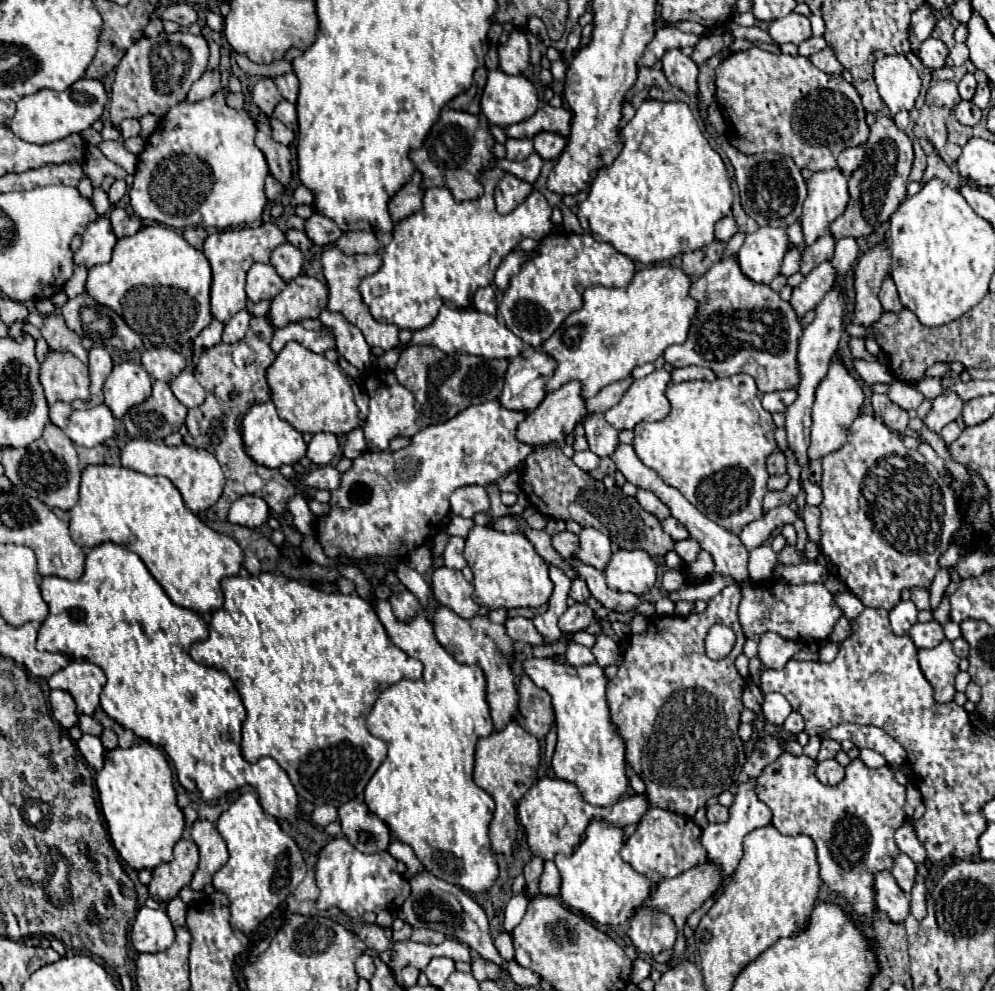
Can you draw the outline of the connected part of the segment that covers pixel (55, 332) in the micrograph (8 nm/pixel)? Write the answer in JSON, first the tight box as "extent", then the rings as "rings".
{"extent":[41,310,87,362],"rings":[[[59,310],[45,316],[41,334],[53,350],[67,350],[67,352],[75,354],[79,360],[87,362],[87,350],[81,344],[81,336],[65,326],[65,320],[61,318]]]}

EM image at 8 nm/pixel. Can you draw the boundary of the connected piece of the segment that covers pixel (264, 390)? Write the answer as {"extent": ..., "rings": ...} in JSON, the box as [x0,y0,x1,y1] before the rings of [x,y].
{"extent":[183,316,303,522],"rings":[[[253,316],[247,336],[243,340],[235,344],[219,342],[213,348],[207,348],[195,366],[195,378],[205,388],[207,398],[201,406],[191,408],[187,412],[185,426],[189,432],[183,440],[185,440],[185,444],[189,444],[193,448],[209,450],[217,458],[217,462],[221,464],[221,470],[225,474],[225,490],[223,490],[221,498],[207,510],[209,520],[219,520],[219,522],[227,520],[227,512],[229,512],[231,504],[237,498],[249,494],[245,480],[263,480],[263,486],[259,490],[255,490],[253,494],[263,498],[267,502],[267,506],[277,514],[285,514],[287,502],[293,496],[303,494],[301,488],[297,484],[293,484],[289,478],[285,478],[279,470],[253,462],[253,458],[249,458],[245,454],[243,438],[241,438],[241,422],[243,422],[247,410],[253,404],[271,400],[271,390],[269,390],[265,372],[275,360],[275,352],[269,348],[273,332],[275,332],[275,328],[269,324],[267,318]]]}

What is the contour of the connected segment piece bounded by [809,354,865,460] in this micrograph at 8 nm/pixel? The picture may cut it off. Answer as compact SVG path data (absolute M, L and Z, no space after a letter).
M835 354L829 364L829 374L819 382L815 390L815 404L813 404L813 426L811 426L811 444L809 444L809 458L823 458L829 452L841 448L847 440L847 428L859 416L859 408L863 404L863 388L861 384L849 374L843 366L841 358Z

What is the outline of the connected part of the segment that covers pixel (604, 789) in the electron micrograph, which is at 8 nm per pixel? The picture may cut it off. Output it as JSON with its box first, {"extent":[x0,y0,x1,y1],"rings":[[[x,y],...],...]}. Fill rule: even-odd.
{"extent":[525,658,629,806],"rings":[[[531,658],[525,662],[525,672],[539,688],[547,690],[553,700],[557,742],[551,766],[555,776],[577,784],[587,802],[595,806],[613,806],[627,792],[629,778],[625,742],[611,720],[603,668],[597,664],[573,668],[557,660]]]}

